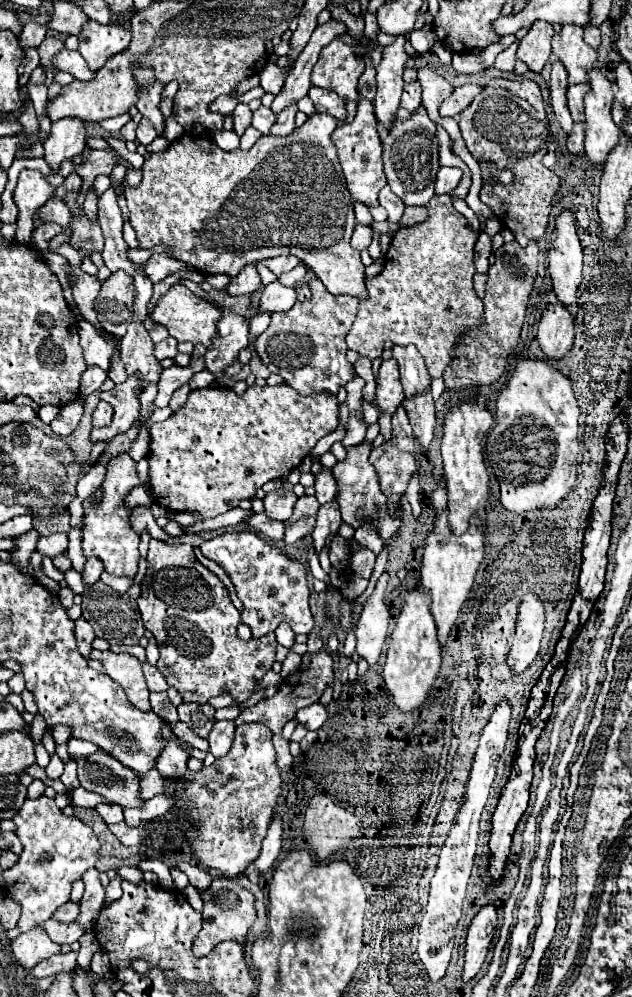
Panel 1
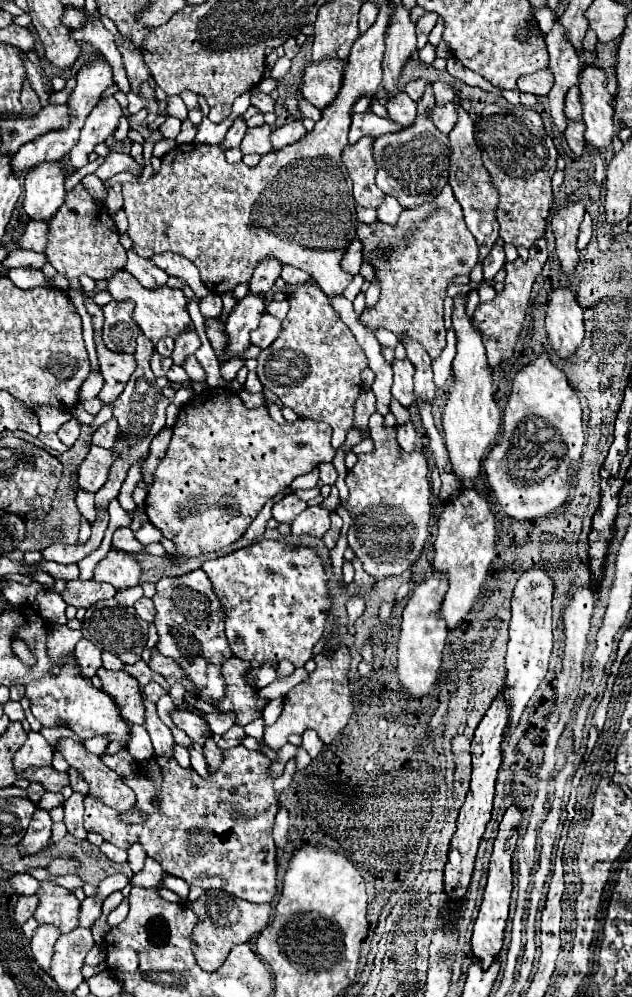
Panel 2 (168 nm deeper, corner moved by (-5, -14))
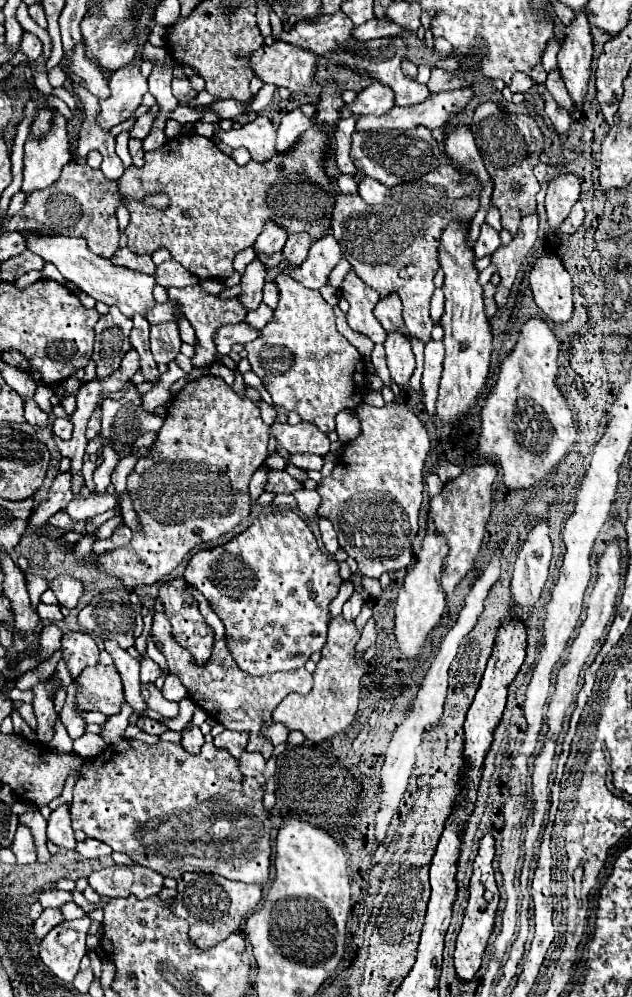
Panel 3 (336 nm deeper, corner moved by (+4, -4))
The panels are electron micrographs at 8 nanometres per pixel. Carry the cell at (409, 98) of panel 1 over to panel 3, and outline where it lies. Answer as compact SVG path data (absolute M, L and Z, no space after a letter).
M372 82L364 92L356 96L352 104L346 104L340 110L340 118L350 118L350 116L382 116L394 106L394 94L388 86L382 86L378 82Z

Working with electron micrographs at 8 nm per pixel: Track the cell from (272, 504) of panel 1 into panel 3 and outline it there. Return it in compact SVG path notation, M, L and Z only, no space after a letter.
M268 470L268 480L266 480L266 490L274 494L292 494L294 490L300 490L302 484L294 480L288 472L282 470Z

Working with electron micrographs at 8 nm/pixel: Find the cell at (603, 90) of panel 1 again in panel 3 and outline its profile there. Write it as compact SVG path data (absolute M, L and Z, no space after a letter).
M576 12L572 26L564 30L562 48L558 52L558 68L572 100L580 106L584 102L592 64L592 36L588 14Z

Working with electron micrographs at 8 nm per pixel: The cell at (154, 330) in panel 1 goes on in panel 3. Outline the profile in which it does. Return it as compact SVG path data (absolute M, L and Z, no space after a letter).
M164 322L164 324L152 326L150 348L152 348L156 362L168 364L170 360L174 360L178 356L180 346L182 346L182 340L180 340L176 322Z

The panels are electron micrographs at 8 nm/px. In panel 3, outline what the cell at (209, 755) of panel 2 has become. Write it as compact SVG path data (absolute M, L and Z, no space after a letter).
M190 726L190 728L184 728L182 730L182 740L180 744L184 746L184 750L188 750L190 754L198 754L198 750L202 748L204 744L204 736L200 732L198 726Z

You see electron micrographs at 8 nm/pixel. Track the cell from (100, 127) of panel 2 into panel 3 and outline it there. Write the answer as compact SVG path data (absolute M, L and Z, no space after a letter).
M130 64L130 66L120 68L118 72L114 72L112 78L110 78L110 98L100 100L100 106L102 106L100 116L98 116L100 126L102 126L104 130L108 130L108 128L120 124L120 122L128 120L128 118L132 116L132 112L140 106L142 96L144 96L146 92L148 92L148 78L142 76L138 64Z

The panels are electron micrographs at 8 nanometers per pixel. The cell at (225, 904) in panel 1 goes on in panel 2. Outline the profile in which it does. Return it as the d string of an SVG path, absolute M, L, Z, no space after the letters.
M209 890L203 898L193 902L193 912L199 918L199 924L193 930L193 940L197 942L197 948L195 948L197 964L207 972L215 972L223 964L231 948L235 948L237 944L249 942L253 934L261 932L267 926L269 916L271 916L271 906L253 904L249 900L229 896L227 892Z

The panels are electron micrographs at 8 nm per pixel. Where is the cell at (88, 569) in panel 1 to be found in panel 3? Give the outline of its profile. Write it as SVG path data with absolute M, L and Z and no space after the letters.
M58 576L52 582L52 592L56 594L60 608L72 610L78 604L78 598L82 594L82 582L76 578L70 578L70 576Z

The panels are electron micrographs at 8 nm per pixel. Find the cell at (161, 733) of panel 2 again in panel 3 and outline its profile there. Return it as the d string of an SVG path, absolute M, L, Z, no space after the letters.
M106 640L104 642L106 652L114 658L114 664L122 676L122 684L124 684L124 694L126 694L126 702L132 704L134 712L140 714L142 710L146 710L146 704L140 698L140 662L136 658L132 658L126 650L122 650L116 642Z

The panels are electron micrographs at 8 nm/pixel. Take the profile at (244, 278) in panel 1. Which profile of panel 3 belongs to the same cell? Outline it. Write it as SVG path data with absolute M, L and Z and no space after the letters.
M266 222L262 234L258 236L254 250L256 254L272 254L272 252L280 252L284 248L288 240L288 232L276 224L276 222Z

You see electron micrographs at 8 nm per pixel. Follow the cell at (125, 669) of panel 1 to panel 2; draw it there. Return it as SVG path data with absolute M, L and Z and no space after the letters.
M99 668L97 676L103 682L105 692L109 692L109 696L115 698L115 702L119 704L119 710L123 714L125 720L129 720L131 724L145 724L145 706L143 706L143 688L139 686L137 678L133 678L131 674L127 674L125 670L107 670L107 668Z

